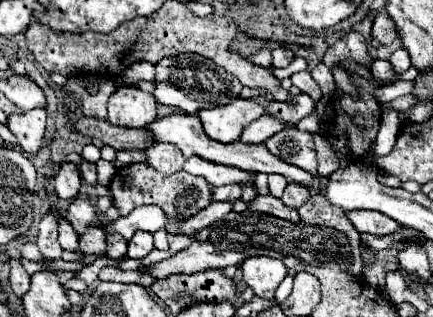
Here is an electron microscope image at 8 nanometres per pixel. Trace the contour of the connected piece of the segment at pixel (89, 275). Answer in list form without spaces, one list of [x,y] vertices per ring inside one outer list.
[[[106,256],[98,257],[91,265],[84,267],[78,273],[76,273],[74,278],[81,279],[91,286],[95,281],[98,280],[98,274],[101,268],[105,266],[119,267],[119,265],[127,258],[128,257],[112,260],[106,258]]]

